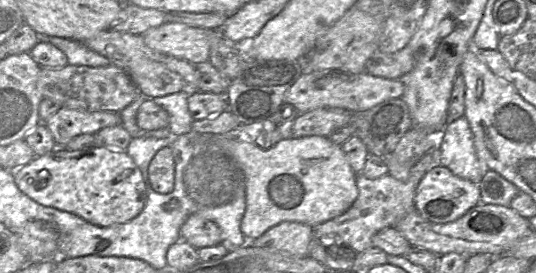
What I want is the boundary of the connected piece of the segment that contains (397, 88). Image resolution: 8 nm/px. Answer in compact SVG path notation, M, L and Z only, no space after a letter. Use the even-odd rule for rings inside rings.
M337 70L302 73L285 92L283 101L290 103L300 113L318 108L343 108L351 112L367 111L375 105L392 98L402 97L405 84L402 79L388 79L367 72L354 74Z

